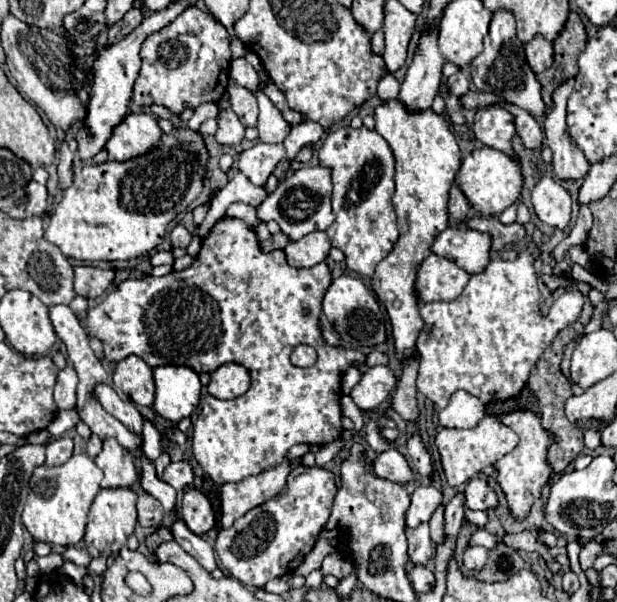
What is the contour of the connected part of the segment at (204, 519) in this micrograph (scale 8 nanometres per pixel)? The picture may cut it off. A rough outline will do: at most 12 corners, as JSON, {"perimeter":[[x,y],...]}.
{"perimeter":[[199,489],[183,495],[181,519],[203,535],[215,526],[209,499]]}

